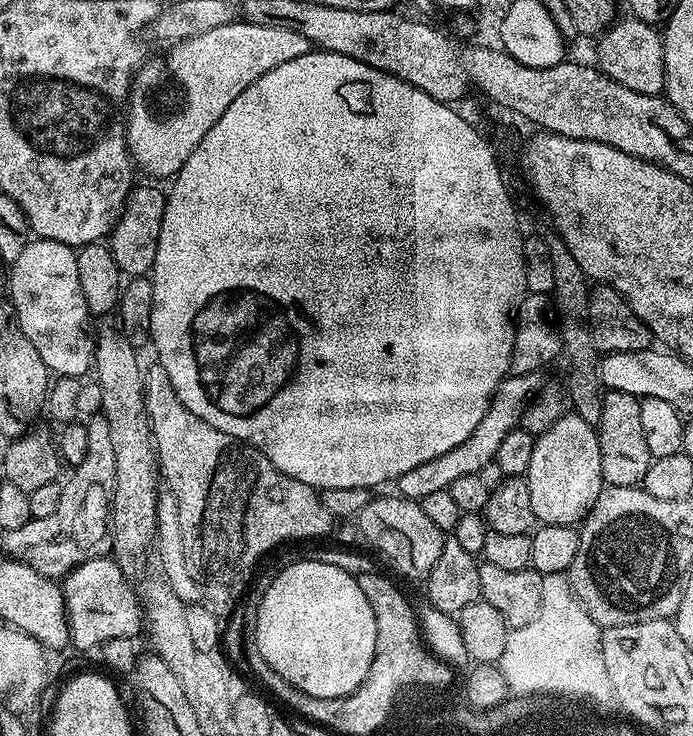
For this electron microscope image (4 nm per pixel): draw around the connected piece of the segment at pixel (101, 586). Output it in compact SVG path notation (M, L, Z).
M99 556L87 560L72 568L67 576L63 577L62 589L64 595L64 609L68 615L68 638L71 647L92 648L98 650L110 638L136 638L142 632L142 604L138 599L138 592L132 589L129 577L116 565L115 559L108 556Z

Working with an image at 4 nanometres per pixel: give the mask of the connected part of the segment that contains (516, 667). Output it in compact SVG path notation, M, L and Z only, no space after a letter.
M567 575L544 576L542 610L538 610L538 618L530 626L509 631L498 672L505 676L510 692L517 696L575 698L580 702L611 697L610 674L606 674L602 662L601 633L600 625L586 614L573 594Z

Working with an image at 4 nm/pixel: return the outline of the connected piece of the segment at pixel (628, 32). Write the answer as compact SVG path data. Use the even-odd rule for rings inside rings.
M633 16L625 17L617 19L599 35L597 65L600 71L627 89L651 96L661 95L665 86L663 37L653 25Z

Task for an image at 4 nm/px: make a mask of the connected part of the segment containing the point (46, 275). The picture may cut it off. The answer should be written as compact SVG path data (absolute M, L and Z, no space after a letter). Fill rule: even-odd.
M32 238L29 239L28 245L26 246L26 250L22 250L22 254L18 254L18 258L14 258L10 262L10 267L12 268L8 272L8 292L6 292L7 299L12 301L12 305L14 306L14 310L16 311L16 318L15 322L22 330L22 334L26 334L26 338L30 338L30 342L34 345L34 350L38 350L38 355L41 356L42 362L46 362L46 366L48 367L49 373L55 374L57 377L61 376L74 376L79 378L86 377L85 375L90 372L90 369L93 367L94 364L94 340L93 337L90 335L90 328L88 332L88 320L90 321L90 313L88 311L88 307L86 306L86 298L82 298L82 282L78 279L78 258L76 257L76 249L71 248L68 244L63 244L62 242L54 242L53 240L42 240L39 238Z

